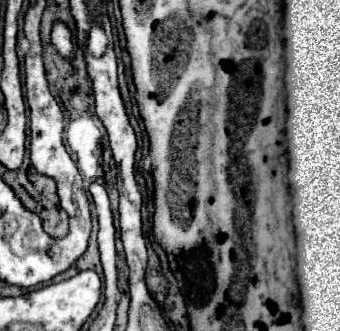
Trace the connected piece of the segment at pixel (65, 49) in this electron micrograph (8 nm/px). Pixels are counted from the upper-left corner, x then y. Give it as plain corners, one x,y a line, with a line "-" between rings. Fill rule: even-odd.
58,20
54,24
54,28
51,31
51,43
58,50
60,56
64,56
66,60
74,60
74,54
72,54
72,50
74,50
72,34
66,22
60,24
60,20

